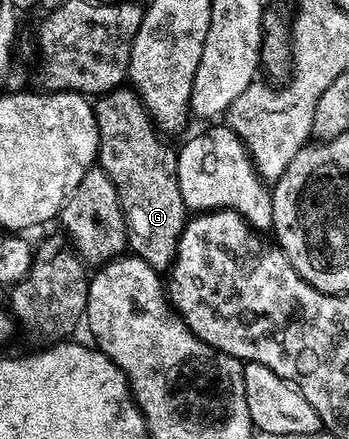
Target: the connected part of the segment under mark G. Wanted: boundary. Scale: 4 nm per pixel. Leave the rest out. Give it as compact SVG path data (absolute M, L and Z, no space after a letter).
M121 86L113 92L103 93L95 101L96 125L100 127L99 167L112 179L120 205L124 211L124 220L128 223L128 242L131 251L141 256L150 267L164 270L176 258L180 235L184 225L190 219L190 210L182 202L182 190L178 190L178 174L176 173L177 149L167 144L165 137L146 105L141 102L139 94L131 87Z

